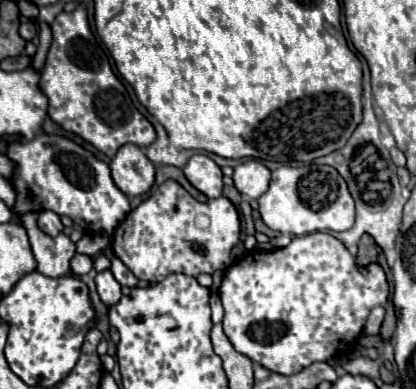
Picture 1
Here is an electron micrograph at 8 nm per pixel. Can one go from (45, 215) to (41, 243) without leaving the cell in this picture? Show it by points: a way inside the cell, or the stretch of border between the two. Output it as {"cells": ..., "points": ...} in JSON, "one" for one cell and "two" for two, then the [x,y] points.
{"cells":"two","points":[[37,213],[37,225],[38,228],[40,228],[40,230],[44,232],[44,234],[48,234],[48,236],[55,238],[61,232],[63,232]]}

